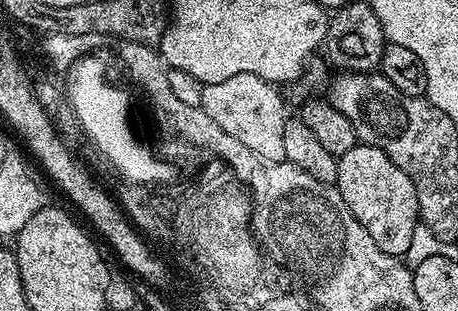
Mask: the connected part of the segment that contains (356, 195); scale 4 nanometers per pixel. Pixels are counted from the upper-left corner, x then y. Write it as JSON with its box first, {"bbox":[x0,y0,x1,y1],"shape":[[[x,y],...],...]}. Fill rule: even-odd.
{"bbox":[334,143,421,257],"shape":[[[356,143],[345,155],[338,157],[338,164],[334,185],[353,218],[365,226],[369,238],[373,238],[385,254],[406,257],[409,242],[413,242],[413,230],[421,224],[417,190],[413,182],[409,182],[409,174],[381,149],[368,144]]]}

